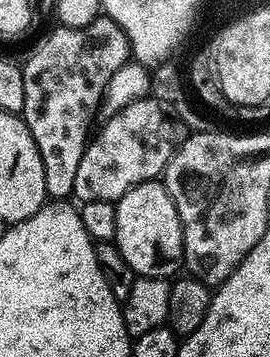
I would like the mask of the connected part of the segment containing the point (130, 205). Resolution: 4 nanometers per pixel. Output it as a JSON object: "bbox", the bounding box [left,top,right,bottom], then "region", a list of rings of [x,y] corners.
{"bbox":[116,181,185,279],"region":[[[150,181],[132,187],[118,199],[116,244],[123,253],[127,265],[138,276],[147,279],[169,279],[182,270],[185,257],[183,228],[173,199],[167,193],[164,182]]]}

